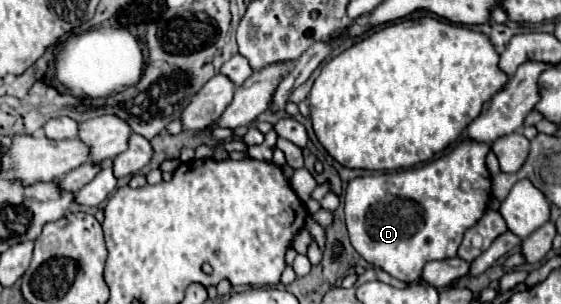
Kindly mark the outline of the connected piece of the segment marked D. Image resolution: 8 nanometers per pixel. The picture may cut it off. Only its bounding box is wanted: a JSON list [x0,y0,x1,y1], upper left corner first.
[344,140,492,282]

